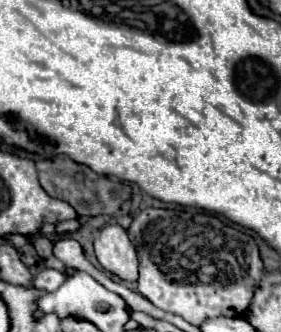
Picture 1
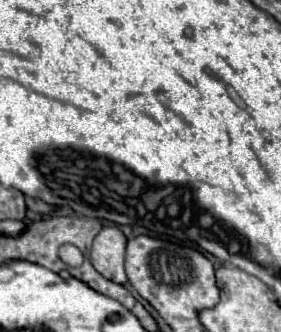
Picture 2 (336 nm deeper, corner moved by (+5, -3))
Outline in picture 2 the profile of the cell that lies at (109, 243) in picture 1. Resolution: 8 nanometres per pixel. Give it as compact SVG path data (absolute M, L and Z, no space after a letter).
M107 225L99 231L99 235L93 239L91 247L91 263L93 267L109 281L115 281L119 285L127 283L125 269L123 269L123 257L125 257L125 235L113 227Z

